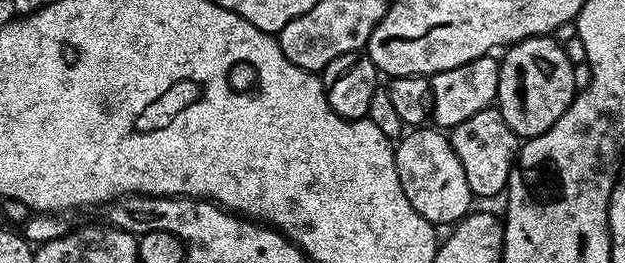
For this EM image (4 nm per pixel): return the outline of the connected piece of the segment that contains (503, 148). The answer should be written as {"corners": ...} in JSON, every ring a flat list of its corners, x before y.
{"corners":[[496,106,483,109,467,117,449,132,449,143,459,157,459,165,463,165,463,173,467,173,467,185,471,193,478,199,489,199,506,190,509,185,509,174,517,162,519,137,503,121,503,113]]}

